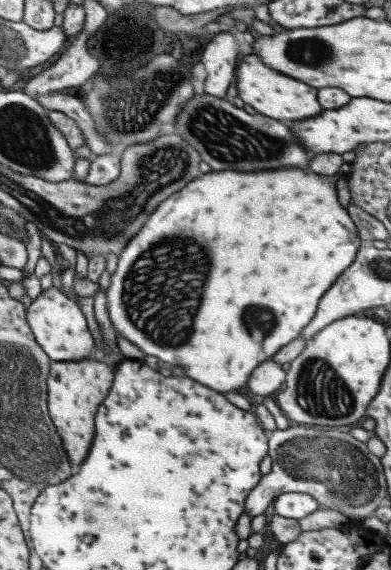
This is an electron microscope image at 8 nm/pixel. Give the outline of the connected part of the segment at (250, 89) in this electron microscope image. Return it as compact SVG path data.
M244 55L239 65L233 72L233 79L237 88L237 96L243 104L251 106L256 113L264 116L272 116L274 120L306 120L312 116L318 116L322 110L316 102L316 90L300 84L288 76L282 76L274 70L268 70L260 64L260 60L254 58L256 55Z

